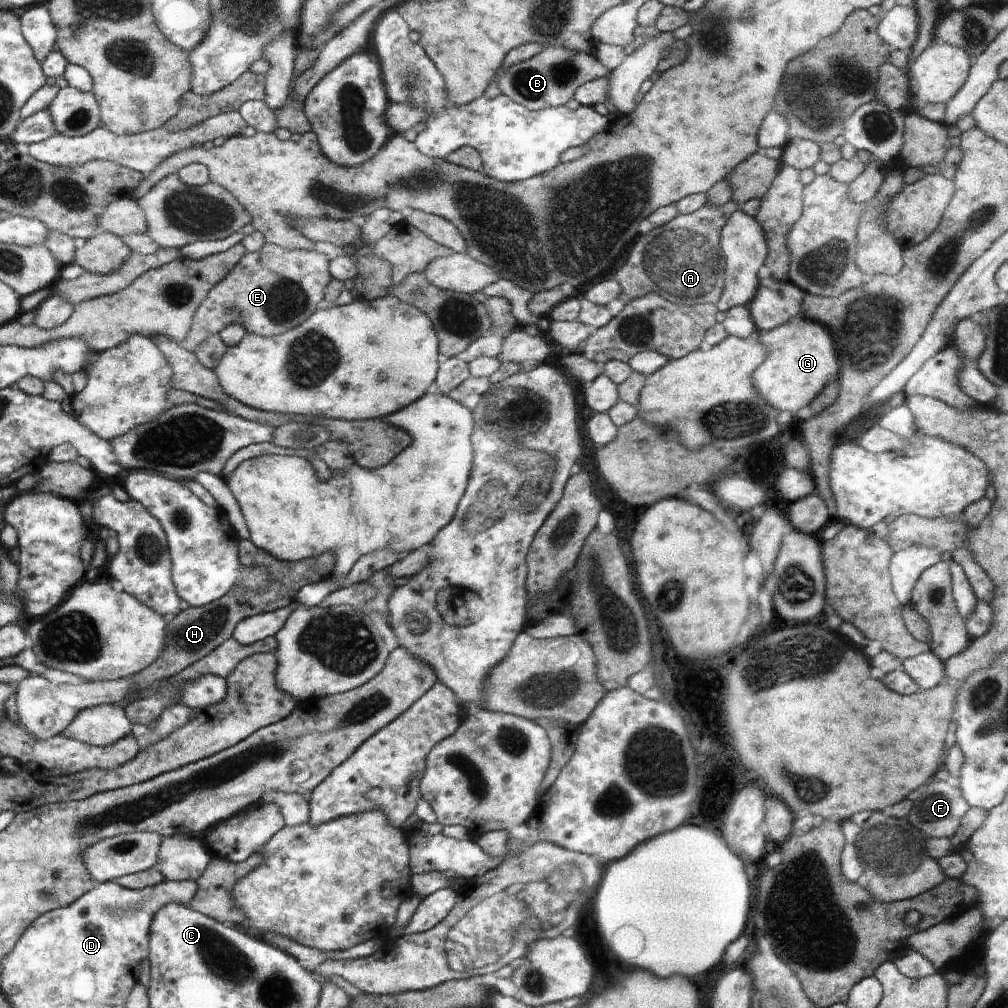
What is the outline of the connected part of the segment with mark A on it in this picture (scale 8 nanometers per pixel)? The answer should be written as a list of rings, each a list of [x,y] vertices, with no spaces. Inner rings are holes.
[[[708,204],[689,215],[677,215],[652,232],[638,238],[626,264],[614,276],[624,294],[638,297],[658,293],[670,302],[685,305],[716,304],[724,288],[726,261],[721,249],[721,232],[727,218],[722,207]]]

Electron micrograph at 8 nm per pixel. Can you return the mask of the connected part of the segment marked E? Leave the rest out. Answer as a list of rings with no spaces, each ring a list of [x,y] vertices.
[[[266,243],[258,252],[246,252],[236,266],[214,288],[208,291],[194,314],[192,330],[180,346],[195,353],[201,344],[213,334],[220,334],[228,325],[239,324],[250,333],[263,337],[284,334],[316,310],[316,304],[324,298],[329,282],[330,259],[318,251],[288,250]]]

